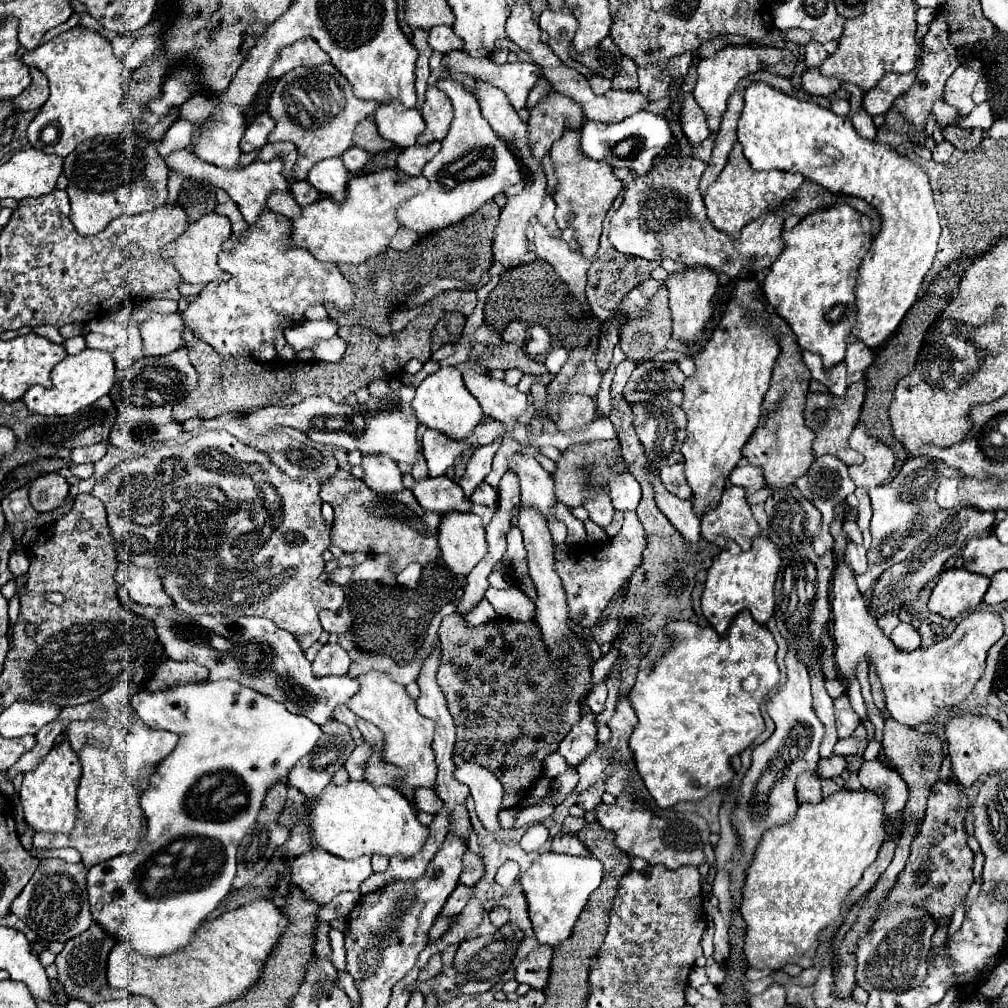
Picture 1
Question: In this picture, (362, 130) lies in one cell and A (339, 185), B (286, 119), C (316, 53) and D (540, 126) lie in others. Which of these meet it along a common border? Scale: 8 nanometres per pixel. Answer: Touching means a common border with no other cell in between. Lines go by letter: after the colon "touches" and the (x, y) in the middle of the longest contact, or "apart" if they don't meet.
A: apart
B: touches (356, 126)
C: apart
D: apart

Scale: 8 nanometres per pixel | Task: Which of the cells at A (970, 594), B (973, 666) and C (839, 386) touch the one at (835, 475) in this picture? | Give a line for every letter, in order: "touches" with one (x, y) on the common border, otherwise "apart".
A: apart
B: touches (829, 528)
C: apart

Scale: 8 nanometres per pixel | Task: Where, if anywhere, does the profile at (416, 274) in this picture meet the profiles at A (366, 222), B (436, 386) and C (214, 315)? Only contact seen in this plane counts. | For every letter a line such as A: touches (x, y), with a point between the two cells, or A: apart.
A: touches (352, 264)
B: apart
C: touches (335, 307)

